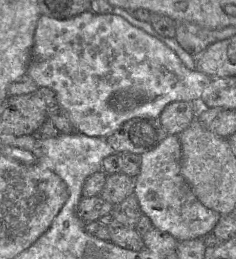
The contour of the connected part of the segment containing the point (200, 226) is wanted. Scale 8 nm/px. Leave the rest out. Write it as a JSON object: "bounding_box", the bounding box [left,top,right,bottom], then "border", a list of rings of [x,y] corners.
{"bounding_box":[133,135,220,242],"border":[[[168,135],[156,148],[141,154],[140,172],[134,178],[133,194],[136,196],[143,214],[148,216],[154,228],[172,235],[178,242],[203,238],[213,230],[220,214],[204,206],[195,196],[181,173],[181,143],[178,135]]]}

